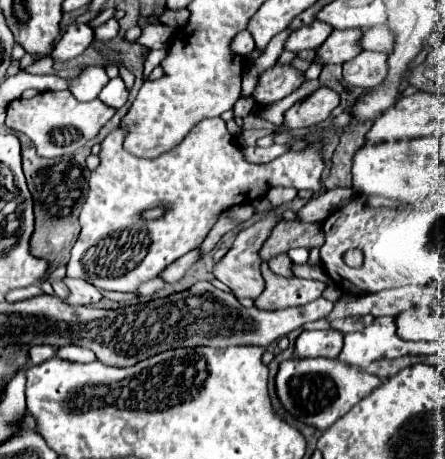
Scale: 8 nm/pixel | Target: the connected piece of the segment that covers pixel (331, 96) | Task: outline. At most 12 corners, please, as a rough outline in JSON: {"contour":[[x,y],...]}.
{"contour":[[322,87],[284,113],[286,129],[326,121],[340,95]]}

